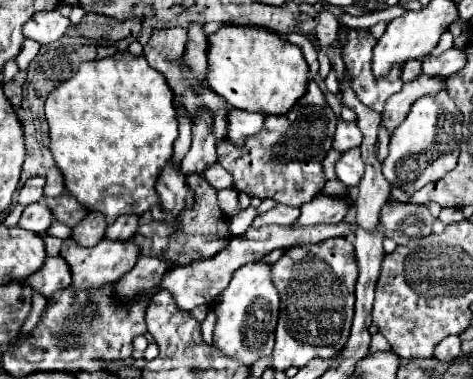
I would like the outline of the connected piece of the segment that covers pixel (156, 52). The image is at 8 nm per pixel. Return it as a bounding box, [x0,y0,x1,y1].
[143,27,231,145]

